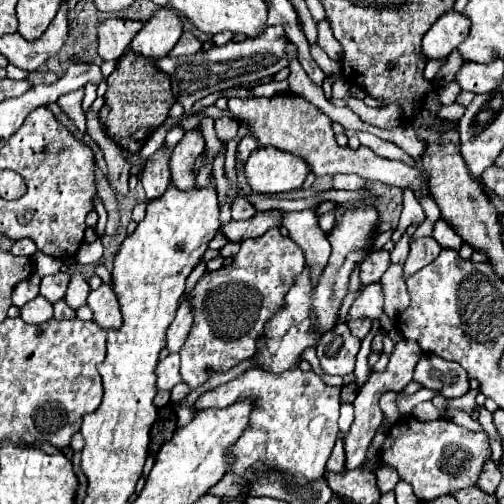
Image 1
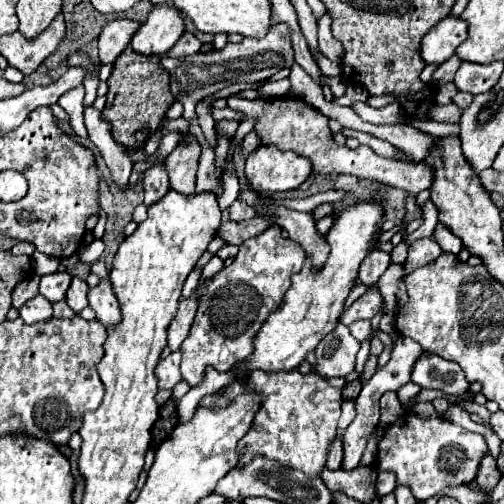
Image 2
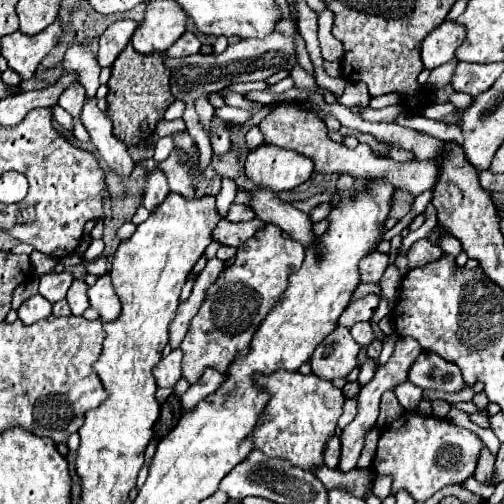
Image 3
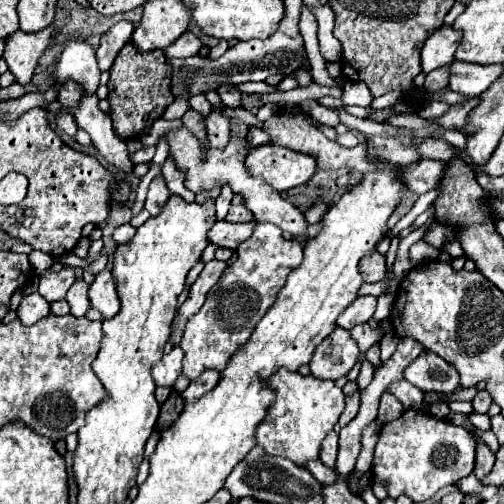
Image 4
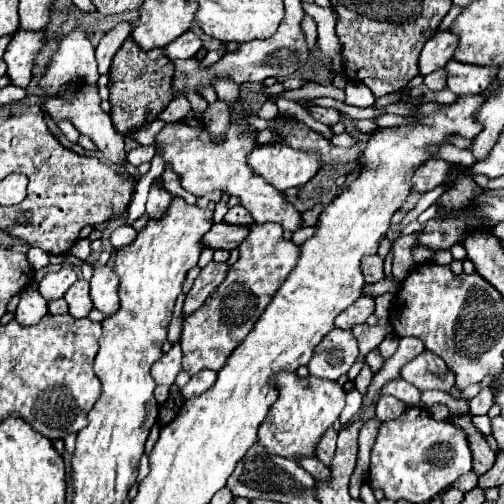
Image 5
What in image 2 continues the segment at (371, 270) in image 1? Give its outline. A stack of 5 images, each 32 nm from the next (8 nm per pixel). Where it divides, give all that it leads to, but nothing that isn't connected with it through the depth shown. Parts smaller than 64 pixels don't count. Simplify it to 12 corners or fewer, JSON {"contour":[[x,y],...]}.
{"contour":[[374,248],[360,264],[360,282],[374,286],[390,254]]}

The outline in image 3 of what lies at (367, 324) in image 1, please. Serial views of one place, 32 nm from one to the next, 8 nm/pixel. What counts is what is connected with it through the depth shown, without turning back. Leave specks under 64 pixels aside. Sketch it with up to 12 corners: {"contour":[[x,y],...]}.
{"contour":[[370,322],[354,324],[350,334],[362,348],[376,340]]}

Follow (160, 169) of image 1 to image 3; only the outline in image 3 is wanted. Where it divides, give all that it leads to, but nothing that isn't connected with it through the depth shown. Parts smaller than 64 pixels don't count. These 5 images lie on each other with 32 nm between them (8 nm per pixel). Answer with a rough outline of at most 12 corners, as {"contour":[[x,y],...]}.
{"contour":[[152,170],[144,208],[154,212],[170,194],[162,170]]}

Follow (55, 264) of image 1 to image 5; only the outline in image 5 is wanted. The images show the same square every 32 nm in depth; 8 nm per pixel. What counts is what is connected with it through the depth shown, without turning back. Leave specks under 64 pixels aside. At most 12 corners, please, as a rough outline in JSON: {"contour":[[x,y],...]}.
{"contour":[[30,248],[26,256],[34,270],[48,264],[48,254],[42,248]]}

